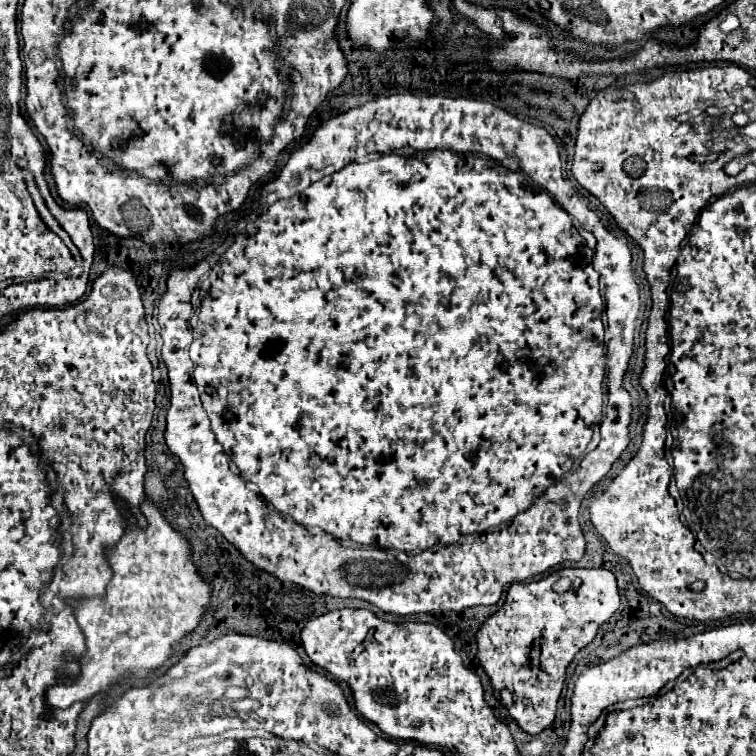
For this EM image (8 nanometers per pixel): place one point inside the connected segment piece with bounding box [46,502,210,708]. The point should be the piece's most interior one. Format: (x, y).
(156, 596)

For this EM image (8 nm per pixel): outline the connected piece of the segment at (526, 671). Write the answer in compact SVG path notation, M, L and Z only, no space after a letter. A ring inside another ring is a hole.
M562 568L558 572L552 572L544 576L538 582L520 582L512 584L506 594L504 606L492 614L476 632L476 644L478 644L478 660L484 672L490 678L490 684L494 688L494 696L500 694L500 690L510 690L514 704L510 706L510 716L516 720L516 724L528 732L528 734L540 734L544 728L548 728L556 716L556 704L564 686L566 668L576 656L580 648L590 644L600 628L620 606L620 596L616 588L616 578L610 570L604 568ZM568 576L574 580L572 588L564 594L558 594L552 590L552 584L560 578ZM538 644L536 652L536 664L532 664L532 646Z

